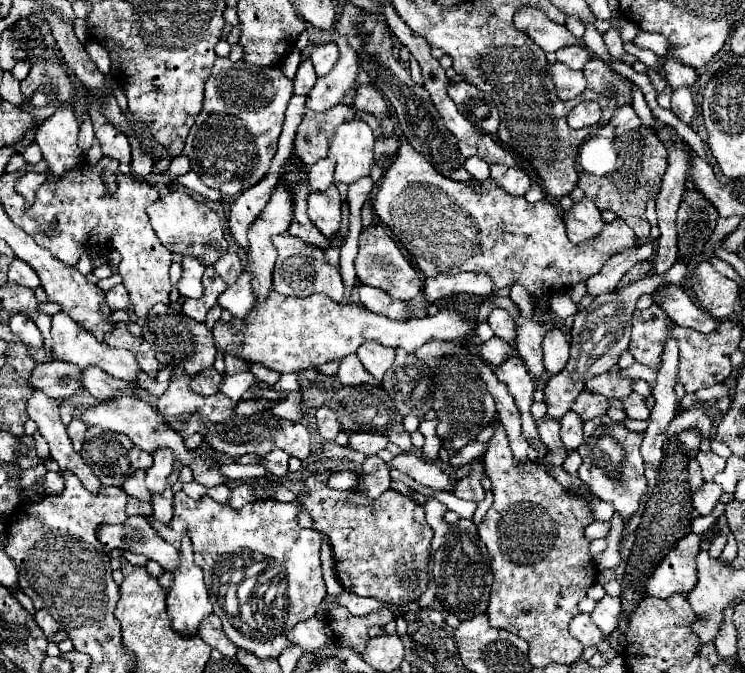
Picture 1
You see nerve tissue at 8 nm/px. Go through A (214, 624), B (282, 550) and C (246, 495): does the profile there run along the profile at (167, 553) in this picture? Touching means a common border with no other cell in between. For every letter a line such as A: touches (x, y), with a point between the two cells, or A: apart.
A: apart
B: touches (161, 536)
C: apart

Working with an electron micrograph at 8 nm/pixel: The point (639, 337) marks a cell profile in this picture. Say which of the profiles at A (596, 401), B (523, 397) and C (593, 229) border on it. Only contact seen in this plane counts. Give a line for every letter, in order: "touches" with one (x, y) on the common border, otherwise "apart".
A: apart
B: apart
C: apart

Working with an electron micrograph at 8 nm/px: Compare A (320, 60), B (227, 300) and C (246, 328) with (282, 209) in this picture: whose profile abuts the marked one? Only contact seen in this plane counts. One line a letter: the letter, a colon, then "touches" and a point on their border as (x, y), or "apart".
A: apart
B: touches (252, 283)
C: touches (265, 298)

